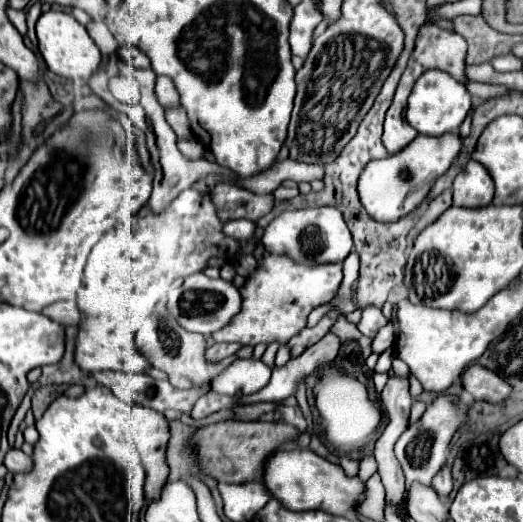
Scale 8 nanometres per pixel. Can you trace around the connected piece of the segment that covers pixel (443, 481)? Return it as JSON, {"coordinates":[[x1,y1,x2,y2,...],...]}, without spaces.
{"coordinates":[[444,467,436,477,434,477,434,491,444,499,450,495,452,491,452,475,450,475,450,469]]}

